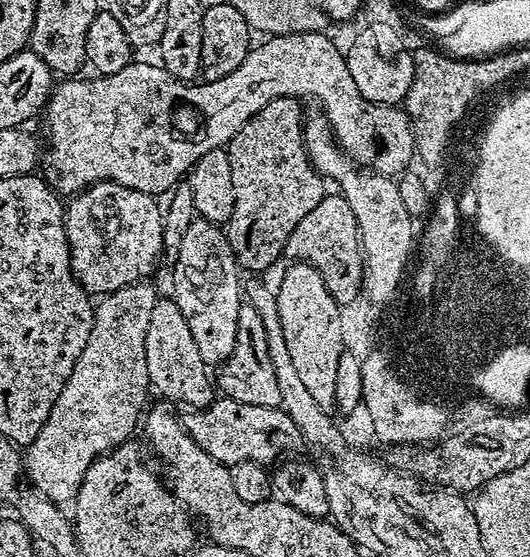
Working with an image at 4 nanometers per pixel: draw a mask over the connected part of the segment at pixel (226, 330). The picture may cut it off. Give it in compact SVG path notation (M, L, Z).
M192 220L182 238L178 262L171 265L170 272L171 299L175 300L178 310L182 310L186 326L190 326L190 334L194 334L198 354L202 354L209 366L223 364L234 350L242 303L241 273L238 271L236 255L232 252L227 231L221 225L212 224L208 220Z

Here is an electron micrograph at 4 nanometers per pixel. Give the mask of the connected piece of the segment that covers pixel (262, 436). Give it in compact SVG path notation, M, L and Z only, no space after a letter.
M225 395L213 399L204 408L185 411L182 423L190 438L194 438L194 442L198 442L198 446L202 446L210 458L229 466L238 462L258 462L272 466L289 454L299 453L296 451L306 444L293 418L281 407L250 406L250 402L238 402Z

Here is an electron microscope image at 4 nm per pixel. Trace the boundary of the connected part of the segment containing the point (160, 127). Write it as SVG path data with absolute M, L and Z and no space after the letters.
M323 32L269 35L261 39L264 40L261 44L259 41L249 48L246 58L242 58L242 66L238 66L234 74L207 82L175 80L156 62L131 62L118 73L97 75L94 80L61 79L42 113L42 121L48 127L49 144L42 160L45 167L42 168L42 175L49 186L64 198L71 198L85 188L105 182L160 198L171 193L187 177L206 150L228 145L234 134L238 134L238 130L242 130L242 126L246 126L246 122L250 122L250 118L254 118L254 114L258 114L266 102L283 96L309 96L321 104L317 105L328 117L333 134L350 159L379 176L399 177L416 156L416 136L412 133L408 113L400 106L364 100L350 74L347 55L329 36Z

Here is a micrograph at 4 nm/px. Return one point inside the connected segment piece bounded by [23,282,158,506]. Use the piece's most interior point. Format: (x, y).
(103, 401)

